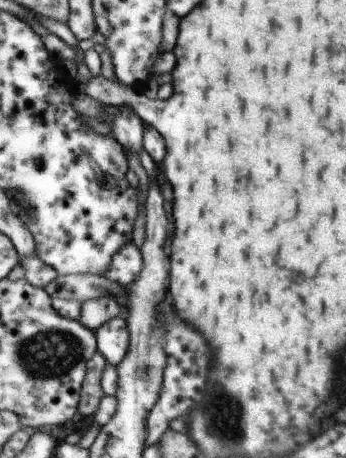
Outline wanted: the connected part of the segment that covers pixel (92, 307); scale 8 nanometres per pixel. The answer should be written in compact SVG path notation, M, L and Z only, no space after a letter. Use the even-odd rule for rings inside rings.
M105 296L97 300L89 300L84 304L81 321L93 331L105 326L113 318L125 315L124 305L117 296Z

